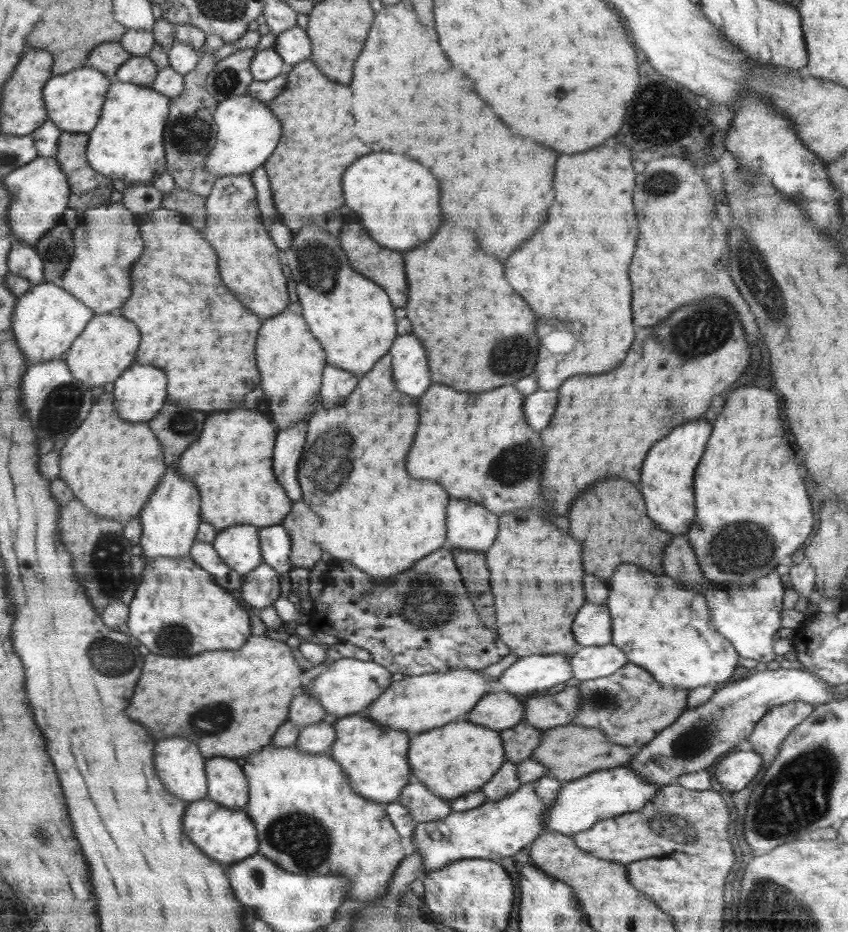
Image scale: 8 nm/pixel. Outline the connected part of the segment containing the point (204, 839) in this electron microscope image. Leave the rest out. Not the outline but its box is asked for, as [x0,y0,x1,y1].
[182,797,258,867]

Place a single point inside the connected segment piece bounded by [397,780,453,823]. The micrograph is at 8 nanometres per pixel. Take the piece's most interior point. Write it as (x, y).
(424, 806)

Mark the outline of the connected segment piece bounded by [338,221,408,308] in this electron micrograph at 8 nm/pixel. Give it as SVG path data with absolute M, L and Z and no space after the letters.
M345 221L342 226L338 239L342 249L346 251L347 258L349 259L351 268L356 270L359 274L366 276L375 284L378 284L392 301L394 308L402 308L406 306L408 300L408 284L406 284L406 272L404 272L404 260L402 254L396 250L388 249L376 242L366 231L366 227L359 222Z

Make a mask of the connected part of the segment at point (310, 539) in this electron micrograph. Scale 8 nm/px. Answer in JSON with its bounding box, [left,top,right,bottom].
[281,500,324,569]

